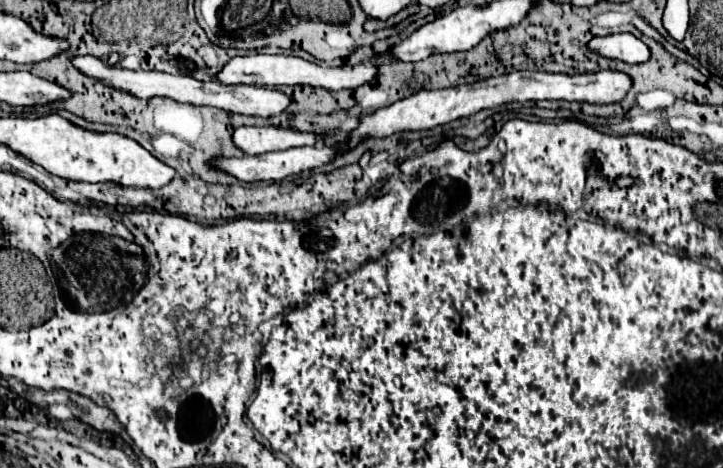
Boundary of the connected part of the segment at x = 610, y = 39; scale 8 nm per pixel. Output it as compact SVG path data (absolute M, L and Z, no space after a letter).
M631 33L595 37L595 39L591 39L589 47L603 57L619 59L619 61L627 61L627 63L645 63L651 57L651 49Z

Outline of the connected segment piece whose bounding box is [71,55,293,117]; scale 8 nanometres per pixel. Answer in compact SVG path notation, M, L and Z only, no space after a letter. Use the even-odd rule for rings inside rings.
M79 55L71 57L71 63L77 71L83 75L111 87L117 91L131 93L139 99L151 99L151 97L171 97L175 101L183 103L193 103L193 105L209 105L209 107L219 107L229 113L241 113L241 115L253 115L253 117L273 117L279 115L287 109L287 105L293 101L289 95L277 91L277 89L267 89L267 87L257 87L257 85L223 85L217 81L197 81L187 75L171 75L171 73L159 73L159 71L147 71L147 73L125 73L125 69L109 65L97 57L91 55Z

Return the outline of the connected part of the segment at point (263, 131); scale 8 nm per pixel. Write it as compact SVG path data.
M239 127L233 133L233 143L243 149L247 155L267 153L267 151L283 151L301 145L317 145L323 141L325 135L305 133L297 129L283 129L283 127Z

